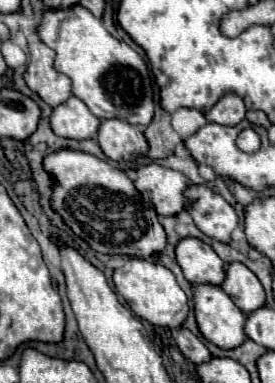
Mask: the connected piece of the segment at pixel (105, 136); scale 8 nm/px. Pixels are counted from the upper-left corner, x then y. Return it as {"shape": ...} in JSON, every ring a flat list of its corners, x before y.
{"shape":[[105,119,97,131,97,143,113,161,131,161,147,153,143,131,121,119]]}

